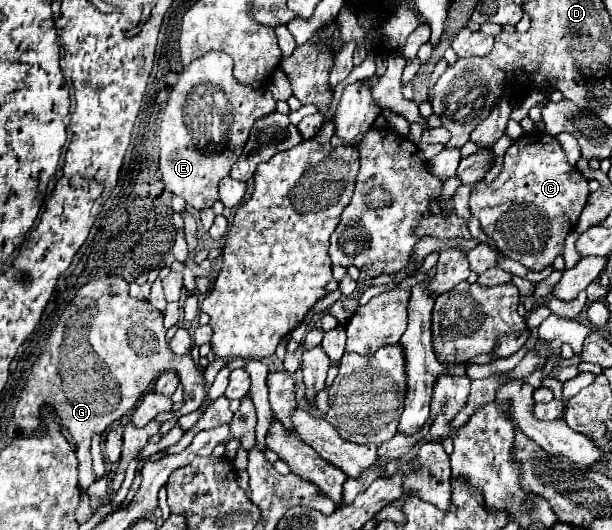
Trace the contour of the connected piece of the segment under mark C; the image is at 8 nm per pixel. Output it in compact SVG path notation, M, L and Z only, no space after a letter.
M543 130L519 136L503 156L503 168L493 182L485 178L475 184L469 206L497 248L527 270L541 272L563 252L563 240L577 224L587 202L587 178L567 162L557 138Z

